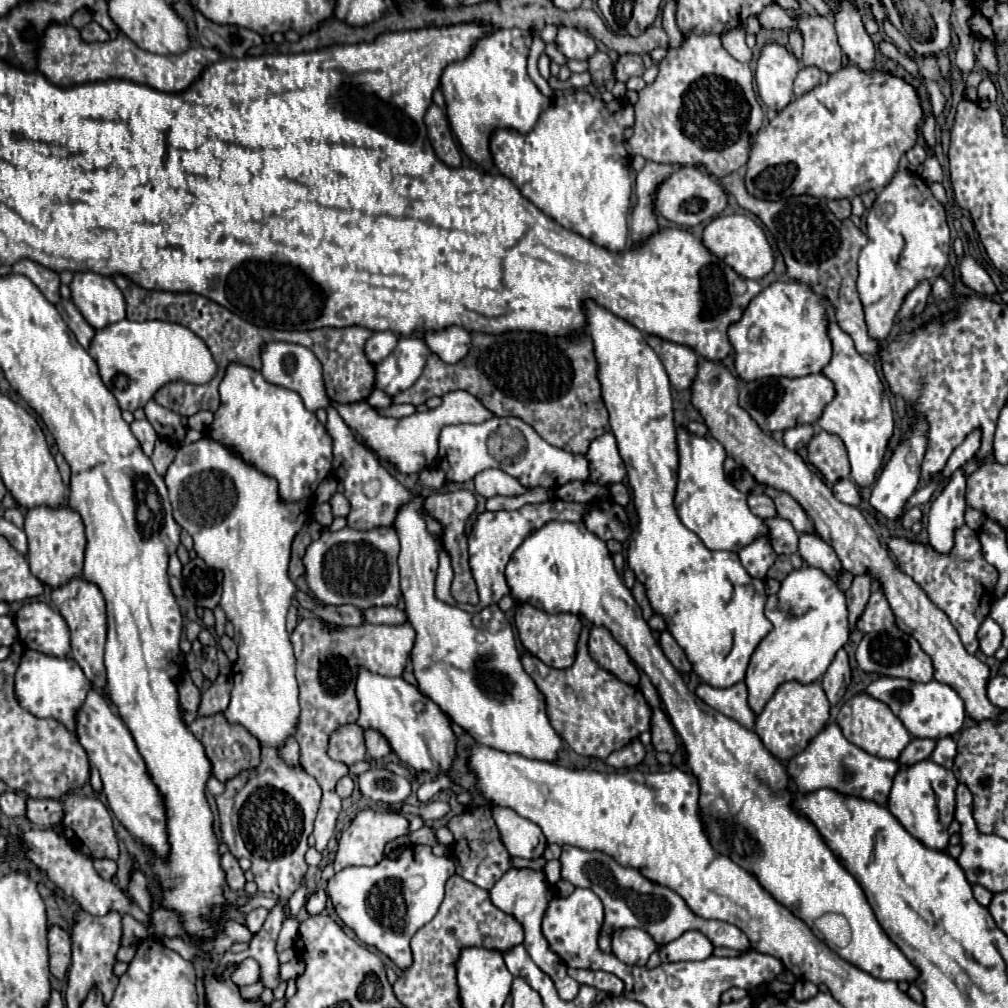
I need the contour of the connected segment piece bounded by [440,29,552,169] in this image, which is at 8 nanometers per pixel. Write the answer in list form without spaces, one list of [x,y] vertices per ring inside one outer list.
[[[496,29],[494,33],[478,39],[464,61],[450,63],[442,73],[440,85],[446,99],[450,127],[462,151],[486,169],[492,167],[492,157],[488,151],[490,133],[498,127],[528,133],[534,127],[538,115],[552,103],[552,99],[542,95],[528,75],[526,61],[530,45],[530,31]]]

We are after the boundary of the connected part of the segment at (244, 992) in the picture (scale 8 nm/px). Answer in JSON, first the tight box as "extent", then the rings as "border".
{"extent":[240,981,264,999],"border":[[[260,981],[245,987],[240,988],[240,993],[243,999],[256,999],[259,998],[260,994],[263,992],[264,986]]]}

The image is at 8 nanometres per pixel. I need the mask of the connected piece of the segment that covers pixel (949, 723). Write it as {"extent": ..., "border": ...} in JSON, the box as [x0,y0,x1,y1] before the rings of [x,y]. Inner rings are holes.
{"extent":[866,677,966,739],"border":[[[880,677],[878,681],[870,683],[866,689],[868,695],[874,699],[884,701],[896,717],[904,723],[908,733],[912,737],[928,737],[928,739],[942,739],[958,733],[964,725],[966,711],[964,701],[960,695],[946,683],[940,683],[936,679],[928,683],[914,683],[908,679],[896,679],[896,677]]]}

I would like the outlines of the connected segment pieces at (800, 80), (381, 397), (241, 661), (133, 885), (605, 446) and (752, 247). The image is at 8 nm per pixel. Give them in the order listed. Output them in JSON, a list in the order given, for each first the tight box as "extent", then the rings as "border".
[{"extent":[794,67,820,97],"border":[[[804,67],[798,71],[796,81],[794,81],[794,95],[800,97],[814,89],[820,83],[820,71],[816,67]]]},{"extent":[366,389,392,409],"border":[[[374,389],[366,401],[368,401],[372,407],[376,407],[376,409],[378,409],[378,407],[388,407],[388,405],[392,403],[392,397],[388,397],[386,393],[382,393],[382,391]]]},{"extent":[166,437,308,747],"border":[[[202,437],[190,445],[182,445],[166,473],[166,485],[176,523],[190,533],[194,539],[194,551],[204,559],[206,565],[224,571],[220,607],[226,619],[234,625],[234,643],[238,645],[238,659],[233,663],[232,699],[226,709],[230,723],[244,725],[260,745],[280,747],[286,737],[296,731],[298,721],[298,685],[294,677],[294,653],[286,631],[286,613],[292,605],[294,583],[288,577],[290,543],[300,531],[300,515],[308,509],[308,501],[280,501],[278,485],[260,469],[252,469],[246,461],[240,461],[228,445]]]},{"extent":[128,863,154,913],"border":[[[134,863],[136,871],[132,873],[132,879],[130,879],[130,885],[128,885],[128,895],[140,905],[140,909],[144,913],[152,913],[152,903],[154,903],[154,897],[152,893],[148,891],[148,881],[144,877],[144,873],[138,869],[138,865]]]},{"extent":[586,433,626,485],"border":[[[604,433],[602,437],[594,439],[590,443],[586,459],[590,461],[592,483],[612,485],[612,483],[620,483],[626,477],[626,467],[618,453],[616,439],[612,433]]]},{"extent":[702,213,774,281],"border":[[[732,213],[732,215],[716,217],[714,221],[710,221],[706,225],[702,241],[716,257],[720,257],[728,265],[732,265],[732,269],[736,269],[736,273],[740,273],[746,279],[756,279],[758,281],[774,269],[774,251],[772,251],[768,239],[766,239],[764,229],[760,225],[756,225],[746,215]]]}]

